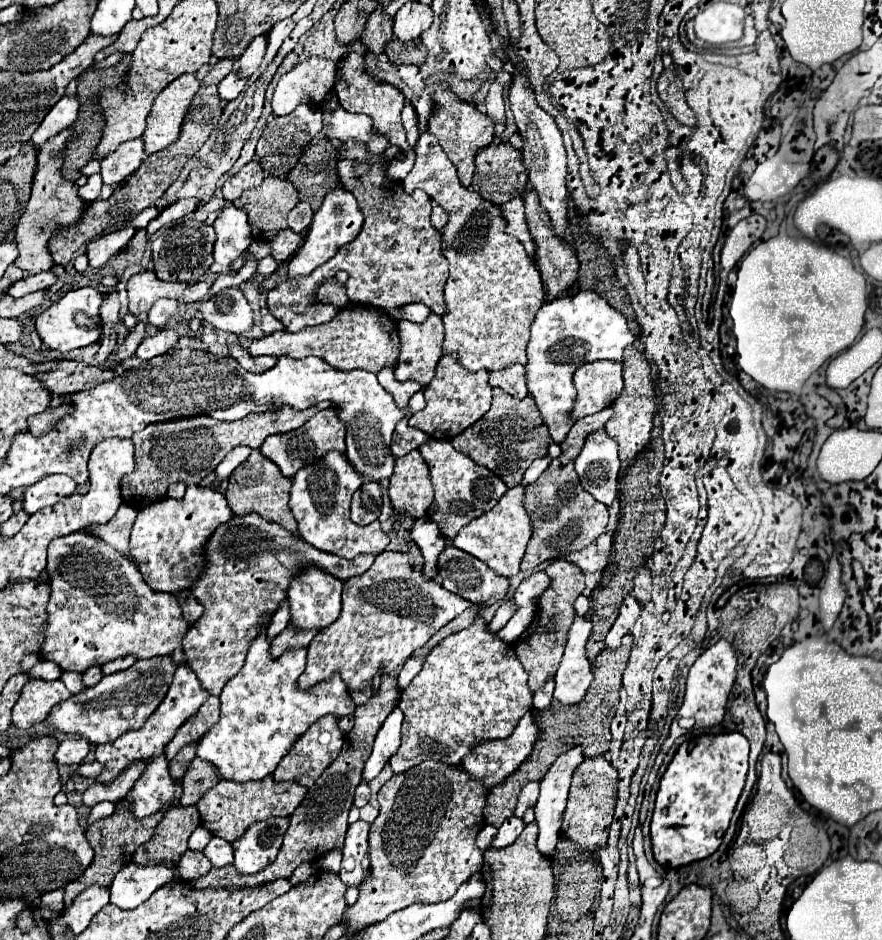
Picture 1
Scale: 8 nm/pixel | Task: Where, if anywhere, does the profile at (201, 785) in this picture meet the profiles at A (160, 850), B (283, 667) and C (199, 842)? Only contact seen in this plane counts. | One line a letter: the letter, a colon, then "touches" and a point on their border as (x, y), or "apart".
A: touches (188, 805)
B: touches (212, 765)
C: apart

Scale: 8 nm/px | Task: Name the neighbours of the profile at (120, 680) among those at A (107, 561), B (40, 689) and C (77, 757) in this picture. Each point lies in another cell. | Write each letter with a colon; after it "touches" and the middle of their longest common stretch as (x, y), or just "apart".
A: touches (161, 655)
B: touches (57, 705)
C: touches (79, 736)

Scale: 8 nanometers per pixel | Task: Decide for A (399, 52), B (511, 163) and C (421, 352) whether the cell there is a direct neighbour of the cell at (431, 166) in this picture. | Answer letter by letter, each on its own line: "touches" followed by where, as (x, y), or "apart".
A: apart
B: touches (483, 197)
C: touches (444, 335)

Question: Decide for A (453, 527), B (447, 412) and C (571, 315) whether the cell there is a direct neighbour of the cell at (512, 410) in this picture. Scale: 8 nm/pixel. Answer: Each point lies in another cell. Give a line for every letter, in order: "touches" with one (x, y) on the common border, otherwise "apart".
A: touches (479, 464)
B: touches (477, 419)
C: touches (542, 417)

